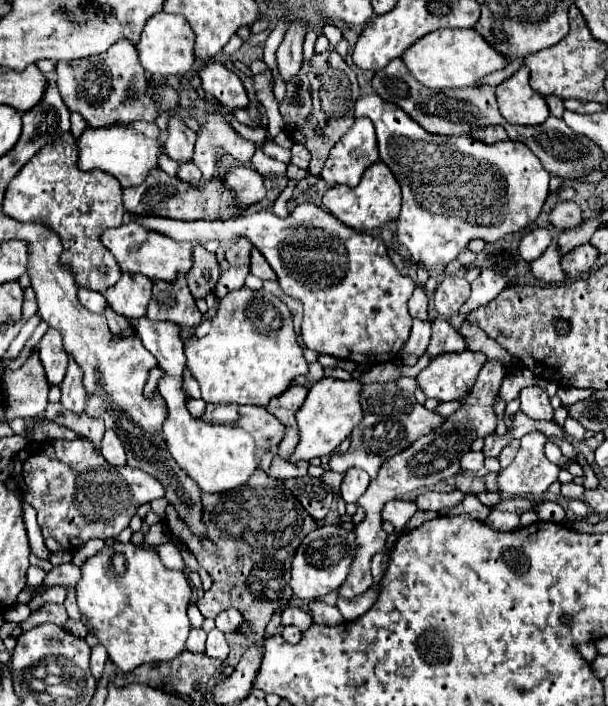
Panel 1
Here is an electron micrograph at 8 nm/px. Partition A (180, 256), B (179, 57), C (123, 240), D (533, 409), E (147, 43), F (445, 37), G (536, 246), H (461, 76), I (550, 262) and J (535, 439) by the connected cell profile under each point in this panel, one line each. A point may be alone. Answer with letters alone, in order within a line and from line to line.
A C
B E
D
F H
G
I
J

